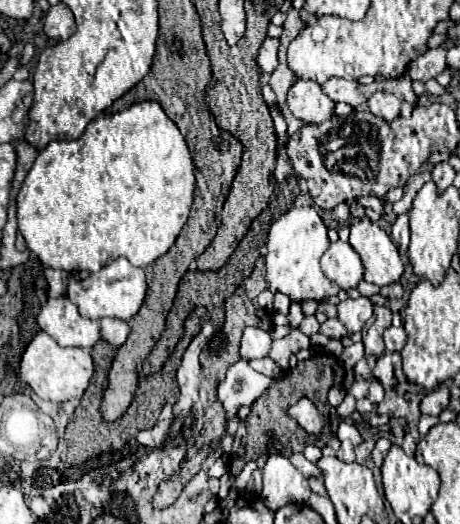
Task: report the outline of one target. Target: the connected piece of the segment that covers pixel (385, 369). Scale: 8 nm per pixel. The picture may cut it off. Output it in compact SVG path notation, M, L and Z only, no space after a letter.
M390 352L382 354L382 356L376 360L376 366L374 366L374 370L372 370L372 376L376 376L386 388L396 384L396 376L404 382L406 376L404 376L404 372L402 372L400 354L398 354L398 352L394 352L394 354L390 354Z

